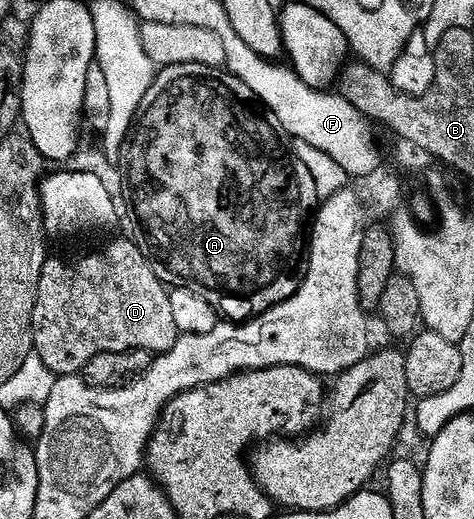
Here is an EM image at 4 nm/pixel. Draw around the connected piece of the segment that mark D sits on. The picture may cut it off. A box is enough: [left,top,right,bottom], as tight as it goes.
[31,242,179,369]

